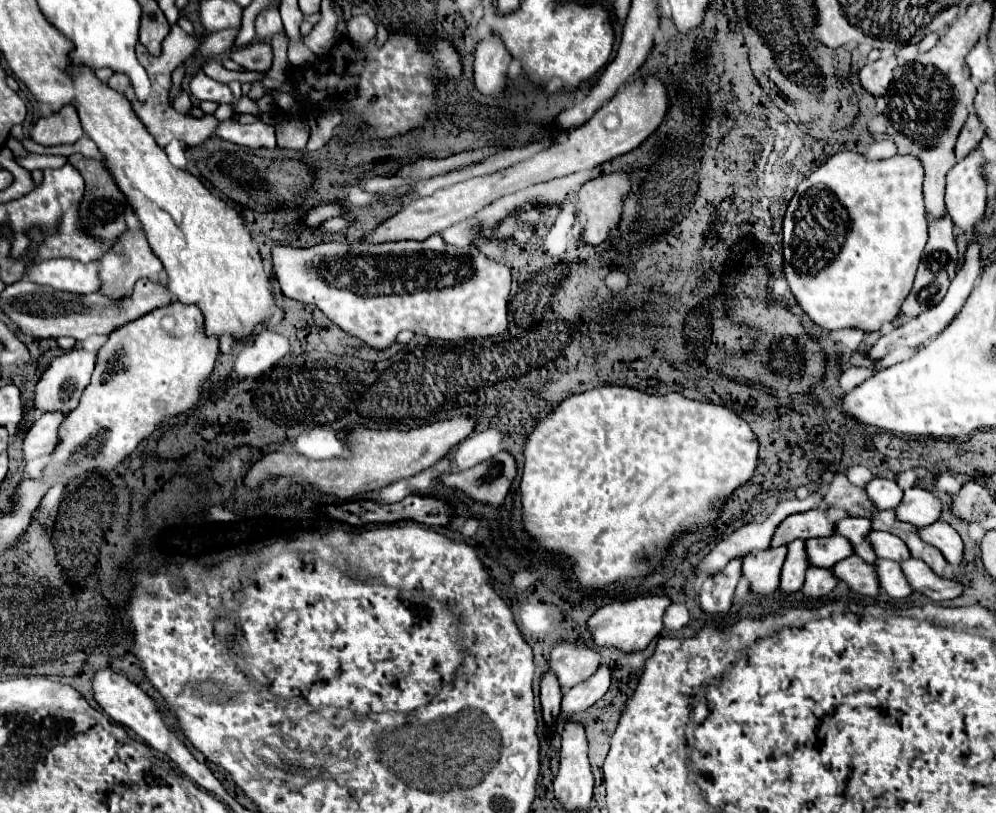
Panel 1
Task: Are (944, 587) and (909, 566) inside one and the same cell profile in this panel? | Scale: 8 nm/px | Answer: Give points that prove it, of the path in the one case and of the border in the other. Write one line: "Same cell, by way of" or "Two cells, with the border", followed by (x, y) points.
Same cell, by way of (926, 578)

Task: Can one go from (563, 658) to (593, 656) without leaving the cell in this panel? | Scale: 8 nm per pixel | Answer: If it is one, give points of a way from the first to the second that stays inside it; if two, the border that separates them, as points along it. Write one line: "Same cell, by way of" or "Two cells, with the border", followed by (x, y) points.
Same cell, by way of (578, 664)

